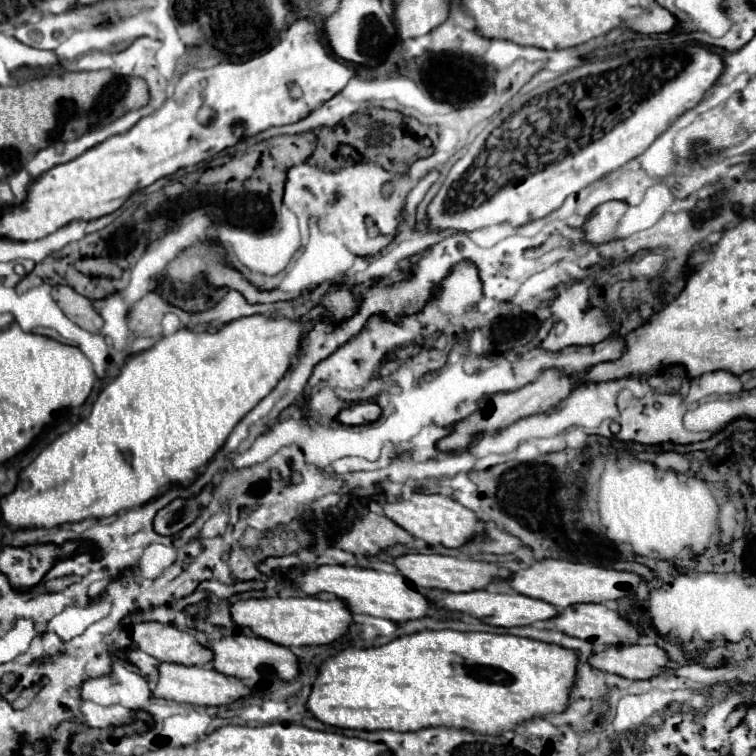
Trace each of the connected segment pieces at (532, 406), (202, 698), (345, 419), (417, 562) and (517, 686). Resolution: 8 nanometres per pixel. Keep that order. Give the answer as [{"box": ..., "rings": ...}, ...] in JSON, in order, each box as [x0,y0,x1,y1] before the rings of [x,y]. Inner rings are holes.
[{"box":[438,370,574,450],"rings":[[[546,370],[536,382],[524,386],[522,390],[518,392],[508,392],[508,394],[494,394],[490,396],[486,402],[482,402],[480,406],[480,412],[468,416],[466,420],[454,424],[454,432],[446,438],[442,438],[438,442],[438,448],[440,450],[464,450],[468,444],[470,444],[470,434],[474,434],[474,430],[486,430],[486,432],[494,432],[494,430],[500,430],[500,428],[506,428],[510,426],[512,422],[516,422],[518,418],[522,416],[528,416],[528,414],[536,414],[536,412],[546,412],[550,408],[554,408],[562,398],[566,398],[574,388],[574,382],[572,378],[568,376],[560,376],[556,370]]]},{"box":[152,662,250,706],"rings":[[[160,662],[158,664],[158,680],[152,684],[154,698],[186,702],[186,704],[200,704],[200,706],[226,706],[240,696],[250,692],[248,686],[238,682],[236,678],[224,676],[210,666],[184,666],[174,662]]]},{"box":[338,402,380,424],"rings":[[[364,402],[342,410],[338,414],[338,420],[342,424],[366,424],[366,422],[374,422],[374,418],[378,416],[380,416],[380,406],[372,402]]]},{"box":[392,554,510,592],"rings":[[[404,554],[392,560],[396,570],[410,580],[418,592],[426,588],[438,588],[438,590],[448,590],[448,592],[470,592],[470,590],[480,590],[486,588],[494,578],[508,578],[510,572],[502,570],[494,564],[484,564],[476,560],[462,560],[454,556],[440,556],[440,554]]]},{"box":[306,630,576,734],"rings":[[[422,630],[398,636],[378,648],[346,648],[320,664],[306,708],[316,720],[352,730],[414,732],[430,726],[462,728],[478,734],[502,734],[516,724],[562,712],[576,674],[576,652],[530,638],[490,632]]]}]

